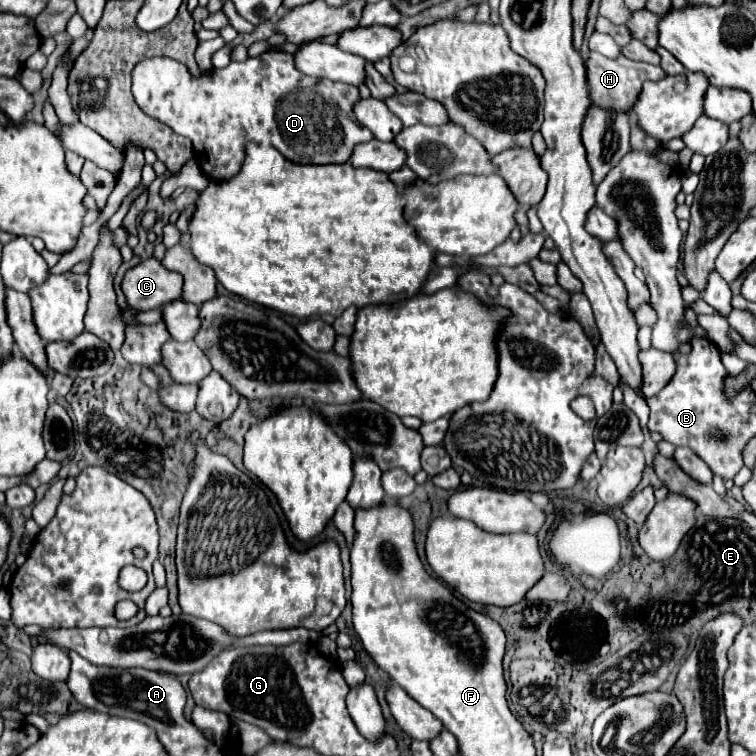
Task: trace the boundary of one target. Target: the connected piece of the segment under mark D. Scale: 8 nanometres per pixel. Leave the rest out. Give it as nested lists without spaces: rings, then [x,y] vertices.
[[[265,52],[245,62],[231,62],[199,78],[193,78],[184,64],[172,58],[147,58],[135,66],[131,90],[145,114],[161,120],[193,142],[195,162],[211,180],[233,178],[245,160],[245,144],[250,141],[273,144],[287,160],[297,164],[343,164],[351,158],[357,144],[373,138],[371,132],[353,118],[353,104],[359,100],[359,90],[355,86],[325,78],[309,78],[295,68],[293,56],[283,52]]]

